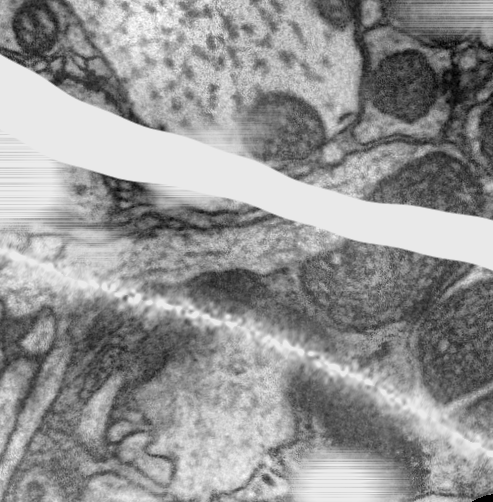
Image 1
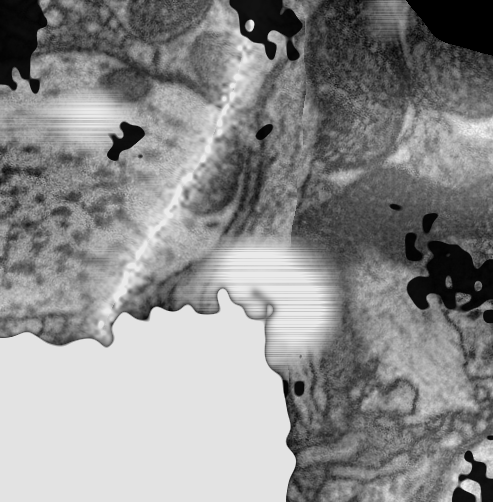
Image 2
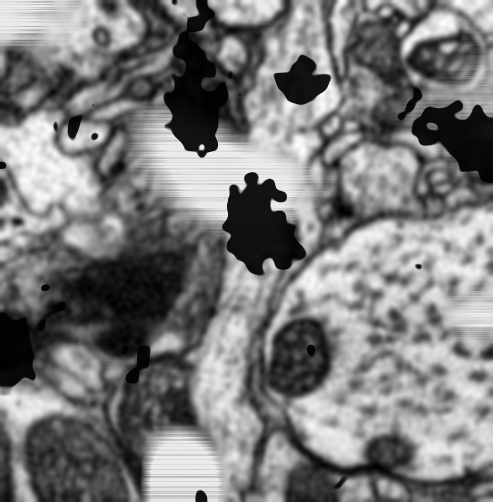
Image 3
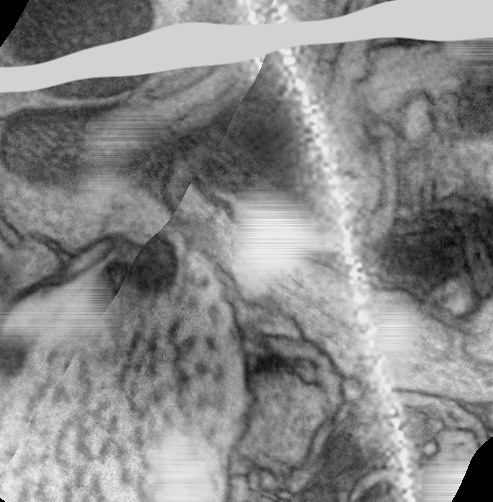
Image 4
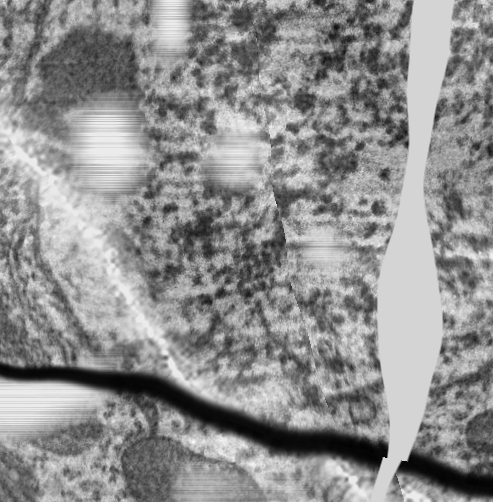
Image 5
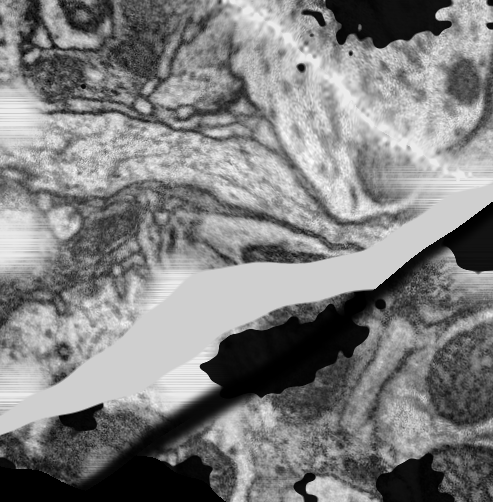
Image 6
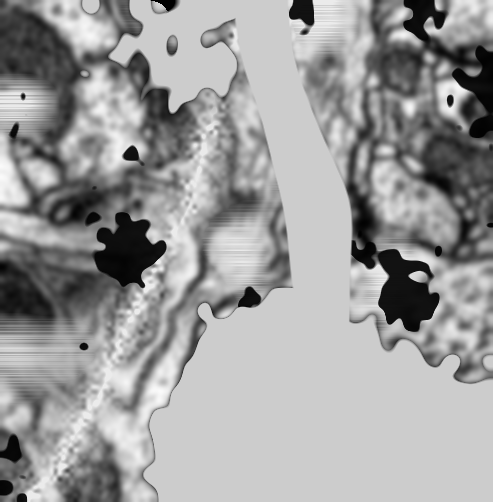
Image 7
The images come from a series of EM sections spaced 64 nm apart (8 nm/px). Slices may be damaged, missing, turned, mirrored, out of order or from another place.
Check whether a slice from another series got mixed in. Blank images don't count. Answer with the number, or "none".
5

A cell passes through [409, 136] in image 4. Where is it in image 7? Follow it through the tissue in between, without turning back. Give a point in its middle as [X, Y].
[42, 174]

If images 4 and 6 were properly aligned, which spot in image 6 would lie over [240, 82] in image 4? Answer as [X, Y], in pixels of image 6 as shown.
[344, 399]

